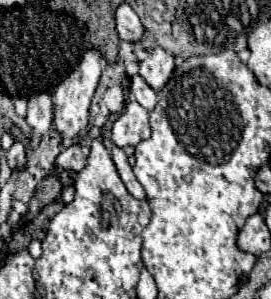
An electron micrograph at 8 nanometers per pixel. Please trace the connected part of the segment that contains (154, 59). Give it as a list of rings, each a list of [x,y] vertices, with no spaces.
[[[153,48],[151,58],[141,62],[139,74],[153,90],[161,90],[173,76],[173,70],[175,70],[175,56],[165,52],[163,48]]]

